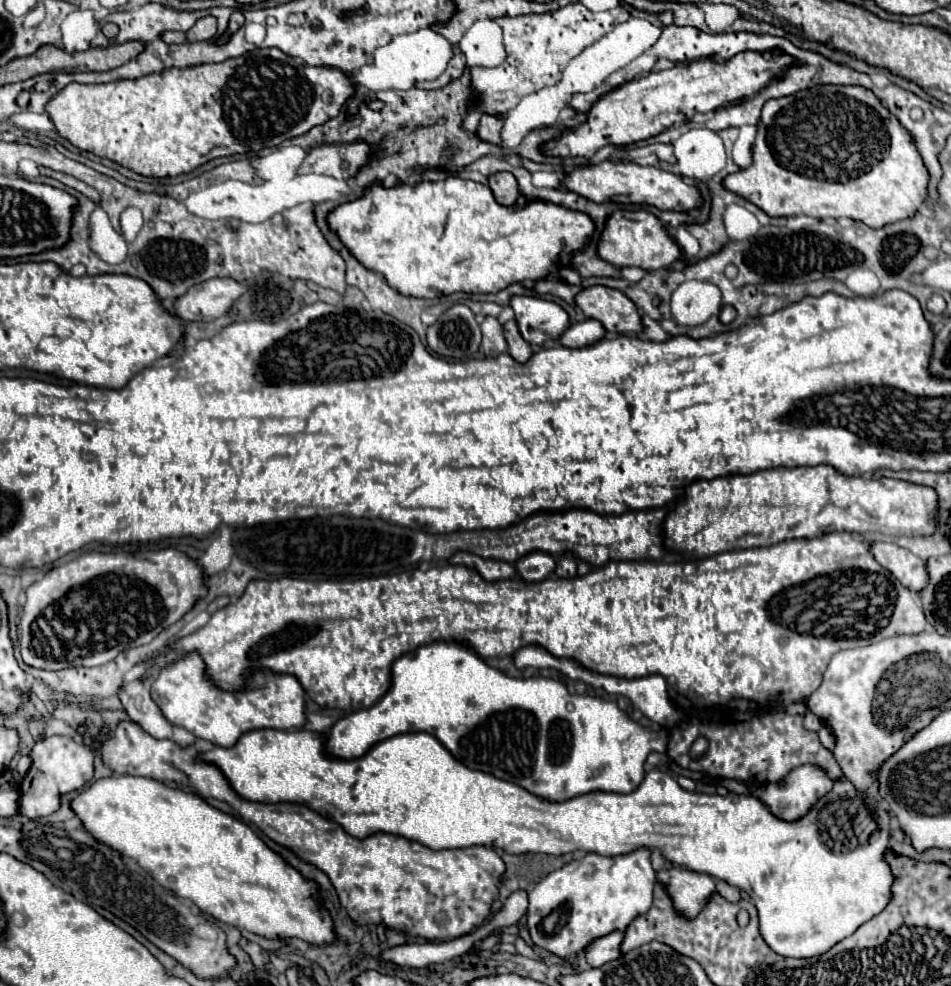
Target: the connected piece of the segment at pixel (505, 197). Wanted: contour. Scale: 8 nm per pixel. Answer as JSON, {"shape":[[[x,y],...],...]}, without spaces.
{"shape":[[[495,173],[489,177],[489,187],[495,195],[495,199],[501,205],[515,205],[515,201],[519,199],[519,185],[517,179],[511,173]]]}

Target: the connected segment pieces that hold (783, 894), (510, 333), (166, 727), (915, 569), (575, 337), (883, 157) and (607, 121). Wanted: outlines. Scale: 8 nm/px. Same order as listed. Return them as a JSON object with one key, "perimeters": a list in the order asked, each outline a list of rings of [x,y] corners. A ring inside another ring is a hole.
{"perimeters":[[[[261,729],[261,731],[249,731],[245,735],[239,737],[239,741],[233,747],[213,747],[211,751],[205,751],[199,755],[201,761],[205,763],[213,763],[229,781],[229,785],[233,787],[233,791],[247,801],[257,801],[257,803],[299,803],[305,805],[317,813],[321,813],[325,819],[331,819],[335,823],[339,823],[349,835],[353,837],[371,837],[373,833],[391,833],[391,835],[401,835],[405,839],[417,841],[429,849],[463,849],[463,847],[473,847],[473,845],[485,845],[485,847],[505,847],[509,853],[521,855],[521,853],[547,853],[547,855],[563,855],[563,853],[573,853],[577,849],[589,851],[589,853],[599,853],[599,855],[607,855],[607,857],[615,857],[615,855],[627,855],[633,853],[635,849],[647,847],[647,849],[659,849],[663,853],[663,857],[673,863],[673,865],[681,865],[687,867],[689,871],[695,873],[707,873],[711,877],[723,879],[729,885],[737,887],[737,889],[745,889],[749,893],[749,897],[753,899],[757,911],[759,911],[759,933],[765,939],[765,943],[781,957],[795,957],[795,959],[807,959],[807,957],[819,957],[825,951],[829,951],[833,945],[837,945],[841,939],[849,937],[857,927],[861,927],[863,923],[867,923],[869,919],[873,919],[877,913],[881,913],[885,909],[885,905],[891,899],[891,883],[893,883],[893,875],[889,871],[889,865],[883,861],[883,855],[887,851],[887,837],[879,835],[879,823],[875,817],[875,801],[867,799],[863,793],[859,793],[849,781],[841,781],[837,779],[833,789],[815,803],[815,807],[799,821],[787,823],[781,821],[777,817],[773,817],[767,807],[755,799],[755,797],[745,796],[735,792],[721,797],[721,795],[703,795],[703,793],[691,793],[679,787],[677,779],[669,773],[669,771],[661,771],[661,769],[653,769],[651,773],[645,775],[643,783],[629,795],[619,795],[619,793],[605,793],[605,791],[593,791],[593,793],[585,793],[585,795],[577,795],[569,801],[545,801],[525,789],[521,789],[515,783],[509,781],[501,781],[489,773],[481,773],[481,771],[473,771],[469,767],[465,767],[463,763],[459,763],[433,735],[429,733],[405,733],[405,735],[395,735],[389,737],[381,743],[377,743],[375,747],[371,747],[367,751],[367,755],[363,759],[353,759],[353,761],[341,761],[341,759],[331,759],[325,753],[323,747],[323,739],[317,733],[307,733],[307,731],[275,731],[275,729]]],[[[515,319],[507,321],[503,327],[505,327],[505,339],[507,339],[507,345],[509,345],[509,355],[511,355],[515,361],[519,361],[519,363],[529,361],[529,357],[533,355],[533,351],[531,351],[531,345],[521,337]]],[[[131,681],[119,689],[119,699],[137,725],[141,725],[143,731],[153,735],[155,739],[171,739],[173,737],[173,725],[165,719],[157,703],[149,695],[149,683],[143,681]]],[[[875,541],[871,547],[873,557],[893,573],[901,585],[905,585],[913,593],[921,593],[929,581],[929,573],[925,569],[925,561],[913,555],[909,549],[903,549],[895,543]]],[[[585,319],[581,323],[575,323],[565,329],[565,333],[559,337],[559,343],[563,347],[585,347],[599,339],[603,339],[605,327],[595,319]]],[[[817,85],[765,103],[753,145],[753,165],[727,175],[723,185],[755,203],[769,217],[849,217],[863,221],[871,229],[881,229],[889,223],[911,219],[919,211],[927,199],[929,171],[909,131],[879,103],[873,91],[865,87]]],[[[739,53],[727,63],[717,63],[711,59],[693,61],[687,65],[675,65],[663,71],[651,71],[639,75],[625,85],[599,97],[587,113],[587,119],[571,129],[541,145],[541,153],[547,157],[579,157],[591,159],[601,147],[613,143],[617,147],[627,147],[637,141],[659,135],[675,123],[689,121],[695,113],[709,113],[723,105],[723,101],[739,103],[741,97],[749,97],[763,89],[775,75],[793,63],[791,57],[781,53]]]]}

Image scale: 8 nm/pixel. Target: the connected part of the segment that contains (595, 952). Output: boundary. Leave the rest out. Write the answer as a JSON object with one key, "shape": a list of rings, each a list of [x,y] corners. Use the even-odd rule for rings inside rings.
{"shape":[[[613,931],[605,937],[599,937],[595,939],[587,949],[585,949],[585,957],[587,957],[587,963],[591,967],[601,967],[609,961],[615,961],[617,957],[621,957],[621,951],[619,951],[619,945],[623,941],[623,933],[621,931]]]}

